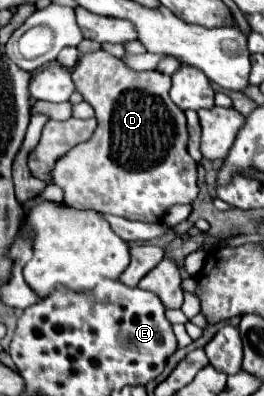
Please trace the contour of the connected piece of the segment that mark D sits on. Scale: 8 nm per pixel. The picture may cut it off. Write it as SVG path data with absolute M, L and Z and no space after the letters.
M94 50L78 58L76 66L72 68L72 80L78 84L78 92L84 94L84 100L94 106L98 128L88 142L78 144L64 154L50 172L52 184L64 190L64 200L78 208L94 208L104 214L140 222L162 222L164 214L174 204L192 204L192 200L198 196L198 170L196 162L186 150L186 116L180 108L176 108L176 104L172 104L168 96L170 76L158 70L132 70L124 64L124 60L114 58L106 50Z

